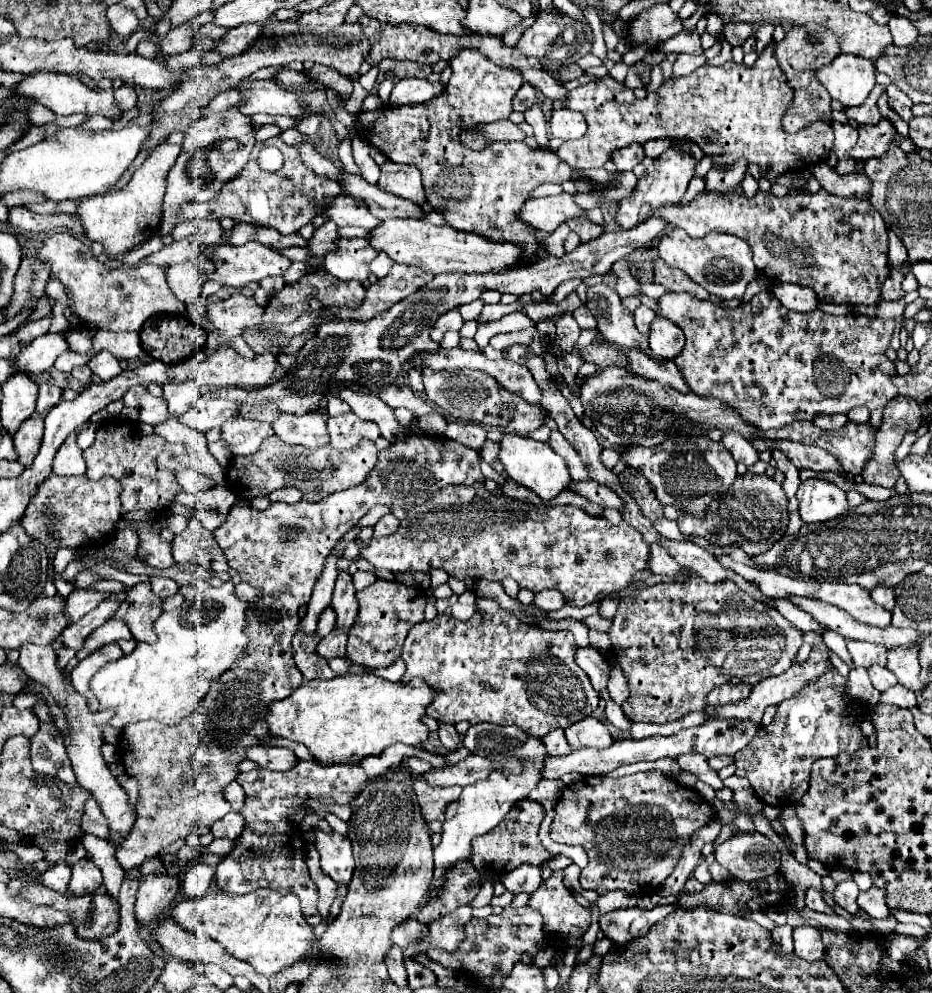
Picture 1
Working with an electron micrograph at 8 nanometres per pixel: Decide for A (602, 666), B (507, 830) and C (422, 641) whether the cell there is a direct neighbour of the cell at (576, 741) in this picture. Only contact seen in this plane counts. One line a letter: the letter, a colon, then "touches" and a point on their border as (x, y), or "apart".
A: apart
B: apart
C: touches (578, 722)

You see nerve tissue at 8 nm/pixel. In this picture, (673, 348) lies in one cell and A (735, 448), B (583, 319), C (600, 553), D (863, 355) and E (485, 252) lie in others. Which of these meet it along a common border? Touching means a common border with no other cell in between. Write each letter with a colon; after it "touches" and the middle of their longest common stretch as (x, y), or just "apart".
A: apart
B: apart
C: apart
D: touches (681, 330)
E: apart

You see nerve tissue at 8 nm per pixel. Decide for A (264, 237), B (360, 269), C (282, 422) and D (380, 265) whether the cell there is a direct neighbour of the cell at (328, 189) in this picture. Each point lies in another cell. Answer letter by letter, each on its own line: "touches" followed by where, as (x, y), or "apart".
A: touches (285, 234)
B: apart
C: apart
D: apart

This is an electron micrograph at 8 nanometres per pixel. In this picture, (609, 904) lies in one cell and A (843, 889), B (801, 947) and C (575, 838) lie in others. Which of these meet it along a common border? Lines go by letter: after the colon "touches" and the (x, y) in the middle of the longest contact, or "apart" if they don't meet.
A: apart
B: apart
C: touches (619, 890)

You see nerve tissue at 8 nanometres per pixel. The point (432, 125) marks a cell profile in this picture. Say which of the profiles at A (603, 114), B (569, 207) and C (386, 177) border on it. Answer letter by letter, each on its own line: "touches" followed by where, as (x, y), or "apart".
A: touches (563, 160)
B: touches (522, 220)
C: touches (418, 171)

